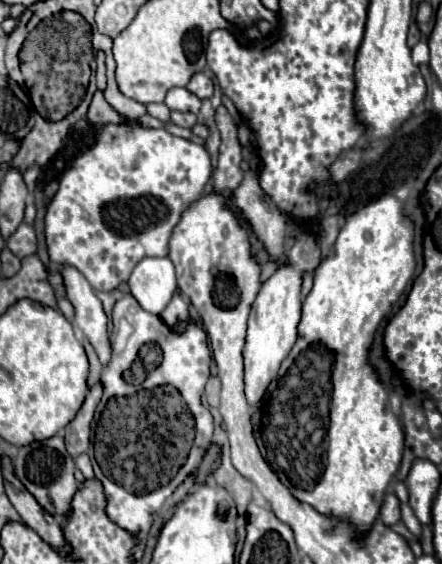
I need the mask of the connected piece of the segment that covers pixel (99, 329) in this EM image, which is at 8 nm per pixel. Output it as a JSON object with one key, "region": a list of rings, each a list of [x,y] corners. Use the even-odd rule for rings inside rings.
{"region":[[[59,267],[67,297],[75,307],[73,323],[83,331],[87,341],[93,345],[101,363],[107,365],[111,359],[111,337],[109,337],[109,319],[103,311],[101,301],[95,291],[89,287],[87,279],[73,267]]]}

